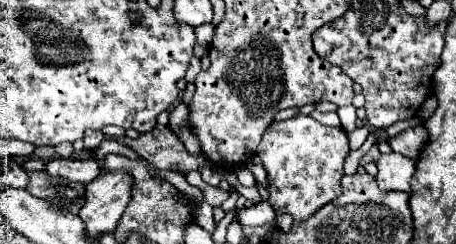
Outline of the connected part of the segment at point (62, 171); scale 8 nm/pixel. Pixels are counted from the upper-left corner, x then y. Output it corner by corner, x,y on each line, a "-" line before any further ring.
54,158
46,164
46,172
50,176
62,176
66,180
88,184
100,174
100,162
96,158
88,158
88,160

